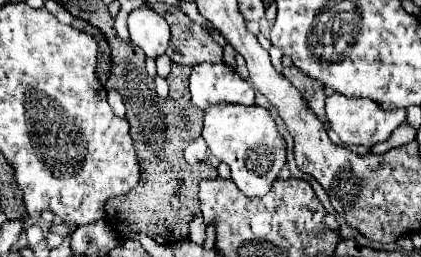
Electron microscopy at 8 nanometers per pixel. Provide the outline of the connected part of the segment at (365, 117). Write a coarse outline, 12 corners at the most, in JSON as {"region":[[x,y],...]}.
{"region":[[325,99],[327,121],[345,145],[385,141],[405,109],[383,111],[371,99]]}

